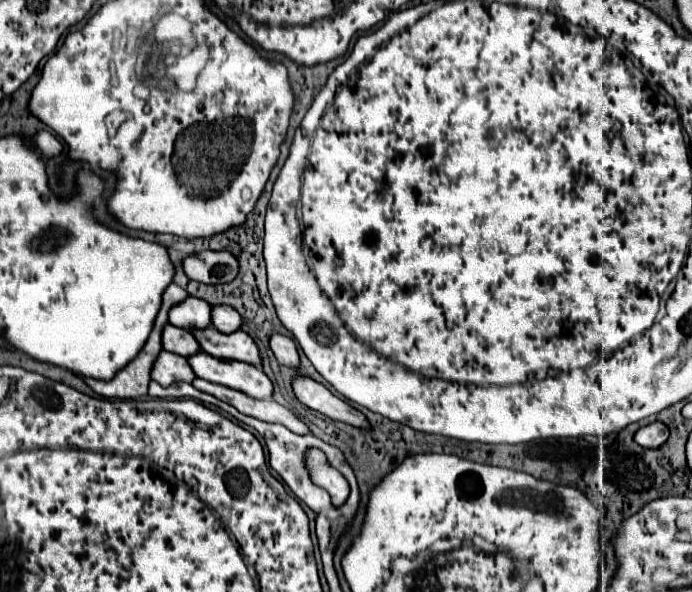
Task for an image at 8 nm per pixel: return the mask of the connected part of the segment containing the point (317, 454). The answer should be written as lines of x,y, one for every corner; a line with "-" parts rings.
311,449
307,453
307,465
311,469
311,479
315,481
315,485
323,487
331,495
331,503
335,507
341,507
349,497
349,485
345,477
331,465
327,465
325,455
319,449

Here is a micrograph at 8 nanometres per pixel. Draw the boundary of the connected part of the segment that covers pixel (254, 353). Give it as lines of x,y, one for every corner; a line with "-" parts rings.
215,327
207,329
191,329
193,337
201,345
201,349
213,357
219,359
235,359
245,361
251,365
259,365
259,349
255,341
245,331
233,331
233,333
219,333

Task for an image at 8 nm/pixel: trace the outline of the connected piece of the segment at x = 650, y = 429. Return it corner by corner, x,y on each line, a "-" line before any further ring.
653,421
635,433
635,443
645,449
657,449
667,441
667,437
669,429
661,421

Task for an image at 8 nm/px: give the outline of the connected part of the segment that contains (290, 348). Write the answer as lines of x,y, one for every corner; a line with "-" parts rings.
271,333
269,347
271,347
271,351
275,353
275,359
281,365
287,365
287,367
297,367
299,365
299,355
297,355
297,347
295,347
293,339
289,339
281,333

